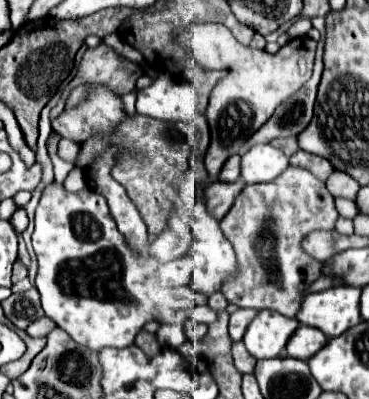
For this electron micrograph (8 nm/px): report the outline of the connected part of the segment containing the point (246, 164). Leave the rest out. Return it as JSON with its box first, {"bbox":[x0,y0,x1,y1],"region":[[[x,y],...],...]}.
{"bbox":[241,145,289,183],"region":[[[255,145],[241,157],[241,179],[245,183],[273,181],[289,167],[289,157],[273,145]]]}

